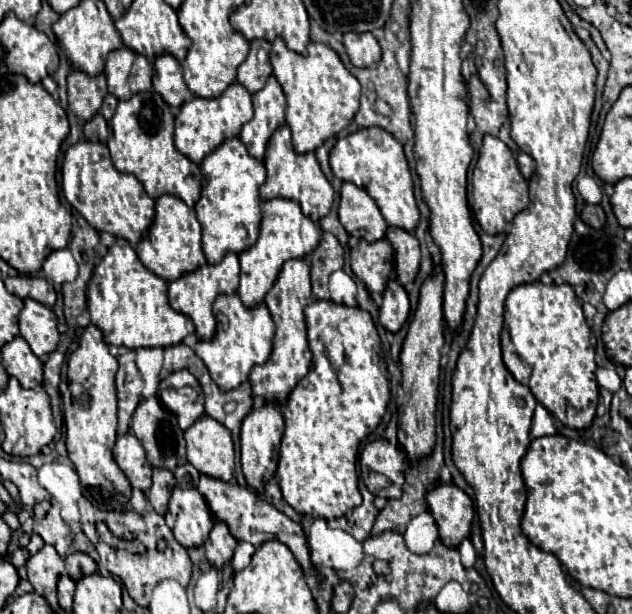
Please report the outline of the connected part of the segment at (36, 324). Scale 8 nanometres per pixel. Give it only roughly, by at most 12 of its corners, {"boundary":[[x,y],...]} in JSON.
{"boundary":[[26,298],[20,336],[38,358],[60,340],[54,312]]}

